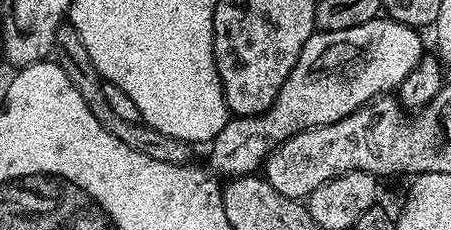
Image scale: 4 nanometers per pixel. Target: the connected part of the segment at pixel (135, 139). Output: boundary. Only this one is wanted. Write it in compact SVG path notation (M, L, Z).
M62 24L55 32L52 57L57 65L63 68L63 72L67 72L67 80L71 80L71 84L79 88L79 96L83 96L83 104L91 108L91 116L95 116L95 120L99 120L99 124L103 124L107 132L123 140L127 148L135 148L135 152L143 152L143 156L151 156L151 160L160 160L164 163L188 165L194 159L192 158L194 150L192 143L175 140L173 136L167 136L166 133L155 132L144 125L128 122L115 116L111 104L107 104L107 96L103 96L105 82L95 68L95 64L91 64L91 56L87 53L87 47L83 44L83 40L79 40L79 32L75 32L72 24Z

